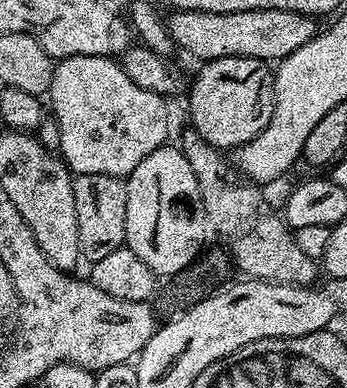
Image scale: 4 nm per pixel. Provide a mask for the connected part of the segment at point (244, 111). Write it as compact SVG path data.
M227 56L207 61L188 92L191 127L201 140L221 150L235 150L248 144L272 117L273 69L258 58Z

